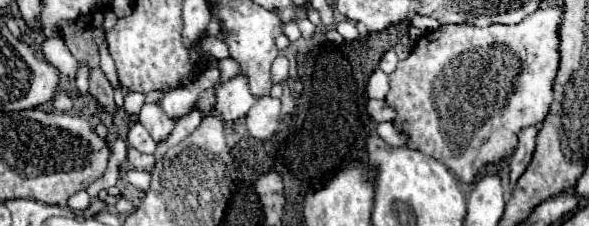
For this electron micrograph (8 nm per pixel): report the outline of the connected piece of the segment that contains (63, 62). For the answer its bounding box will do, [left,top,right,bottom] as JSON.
[42,37,76,77]

